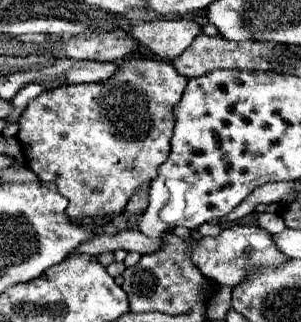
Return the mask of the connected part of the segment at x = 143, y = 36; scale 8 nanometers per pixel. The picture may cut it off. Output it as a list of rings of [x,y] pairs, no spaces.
[[[158,19],[150,23],[138,23],[132,29],[132,37],[146,45],[152,53],[164,59],[178,57],[202,31],[202,25],[198,25],[192,19]]]

